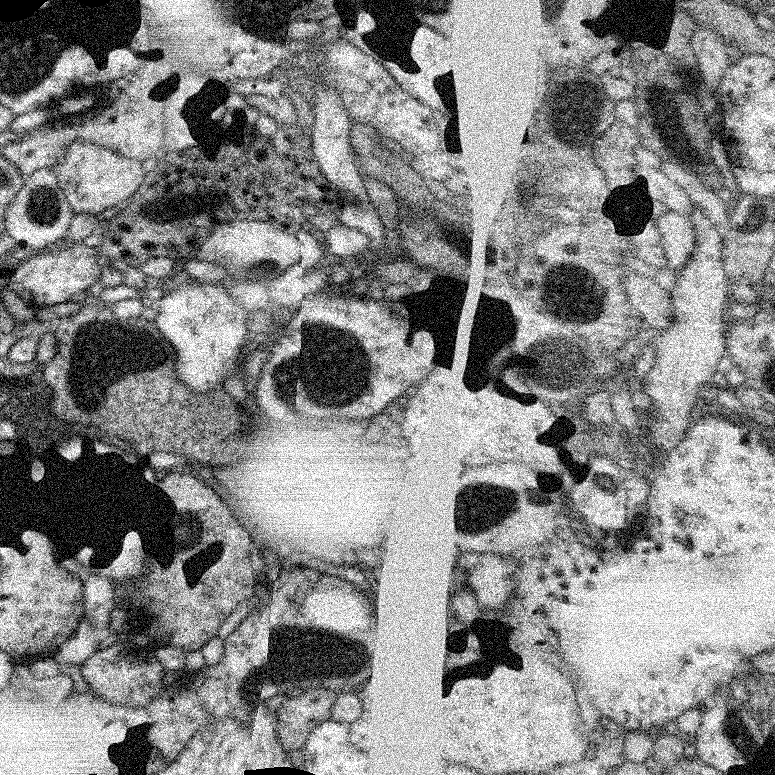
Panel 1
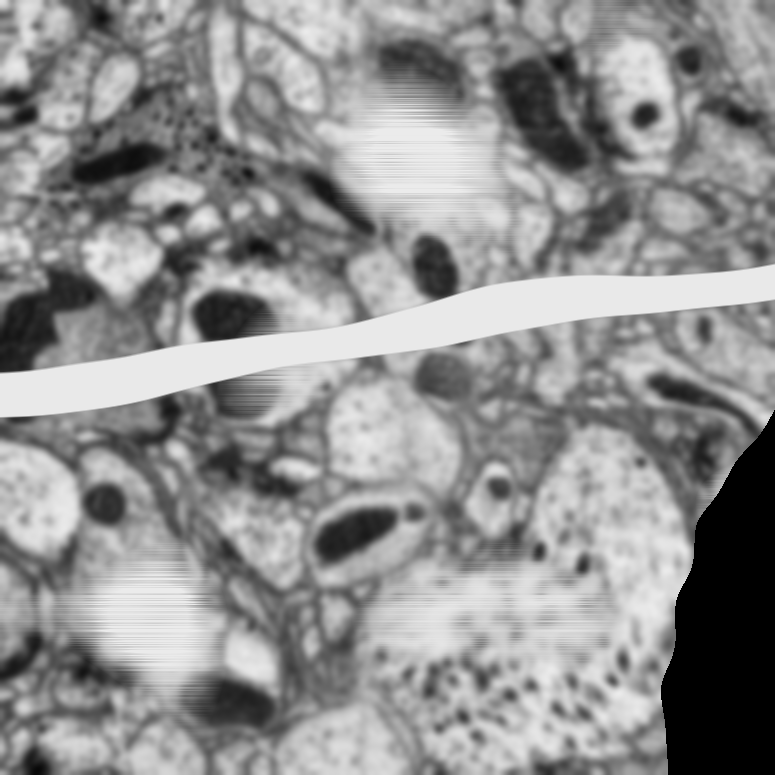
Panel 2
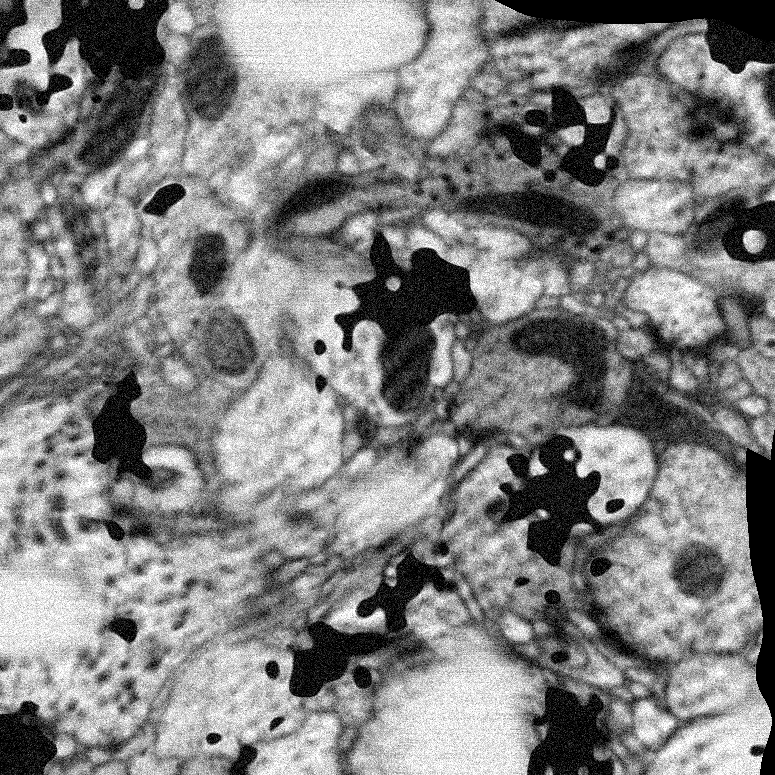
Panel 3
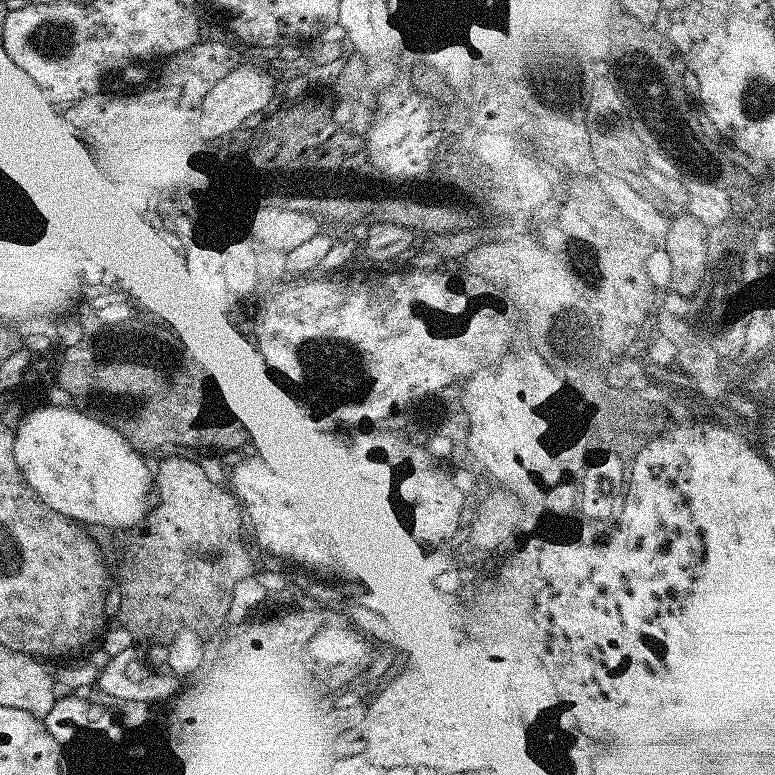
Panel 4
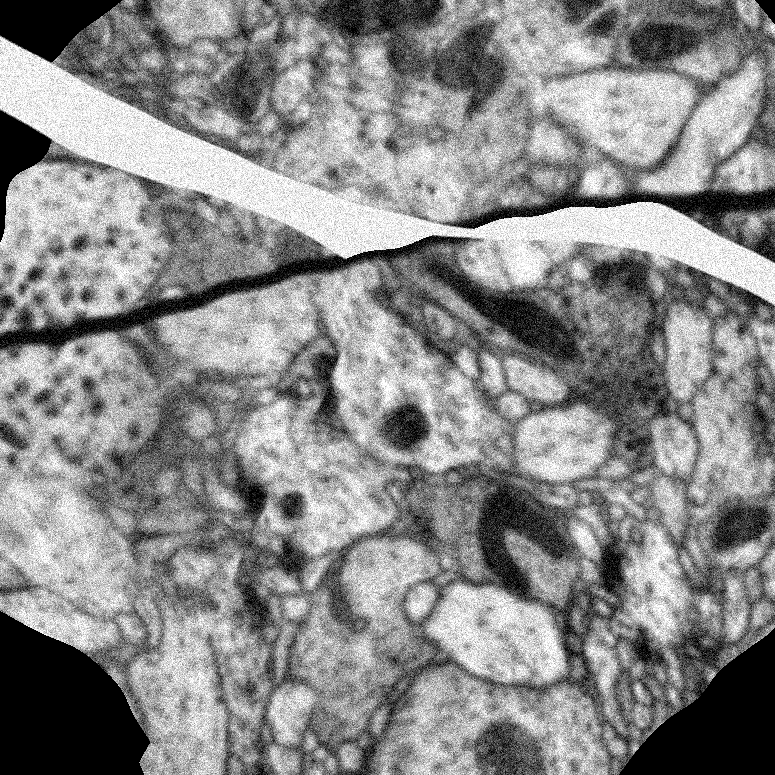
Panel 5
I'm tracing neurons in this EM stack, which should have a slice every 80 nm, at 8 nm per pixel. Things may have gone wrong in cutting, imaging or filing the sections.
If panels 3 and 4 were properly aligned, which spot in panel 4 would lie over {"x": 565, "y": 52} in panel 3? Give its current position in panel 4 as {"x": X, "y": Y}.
{"x": 285, "y": 17}

